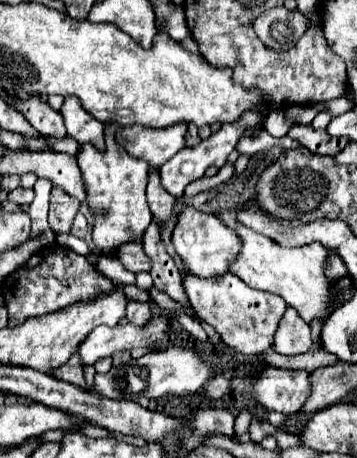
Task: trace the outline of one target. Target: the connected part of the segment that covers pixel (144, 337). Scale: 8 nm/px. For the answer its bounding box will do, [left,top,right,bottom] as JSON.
[77,316,167,364]

